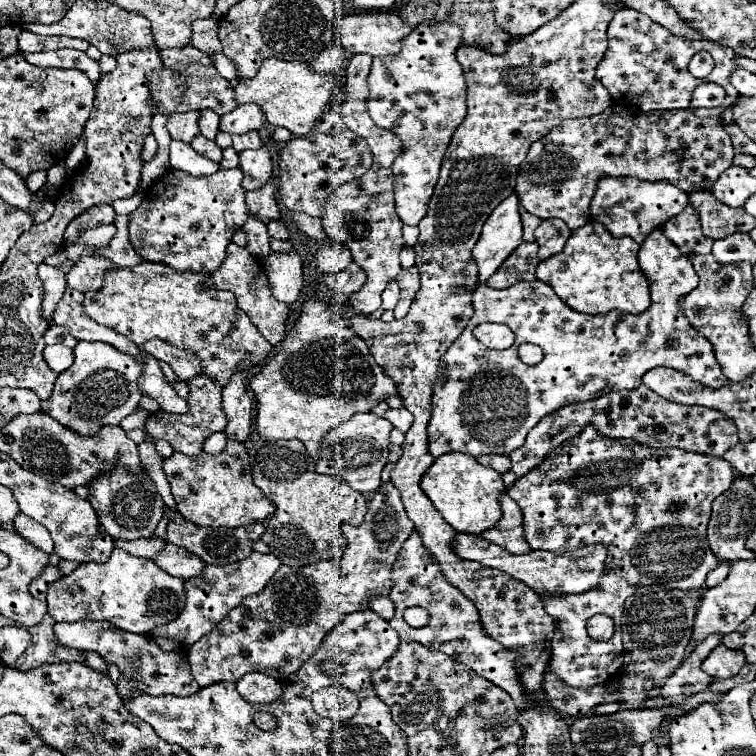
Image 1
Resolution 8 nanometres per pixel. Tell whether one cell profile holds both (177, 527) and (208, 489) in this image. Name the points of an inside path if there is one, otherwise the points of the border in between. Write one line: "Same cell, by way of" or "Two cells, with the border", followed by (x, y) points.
Two cells, with the border (176, 509), (187, 521), (204, 528), (237, 528), (253, 524), (254, 522), (264, 522)

